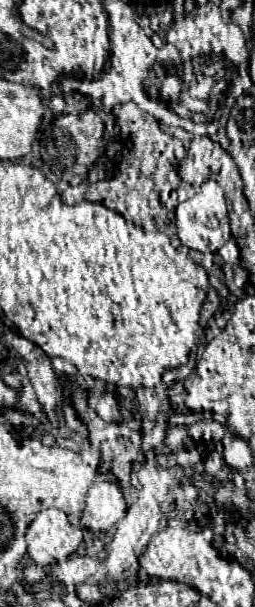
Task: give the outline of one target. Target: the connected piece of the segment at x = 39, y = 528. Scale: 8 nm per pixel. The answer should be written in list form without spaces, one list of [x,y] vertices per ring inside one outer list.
[[[42,510],[28,530],[28,554],[40,564],[62,562],[72,556],[84,540],[84,528],[76,516],[68,516],[62,510]]]

